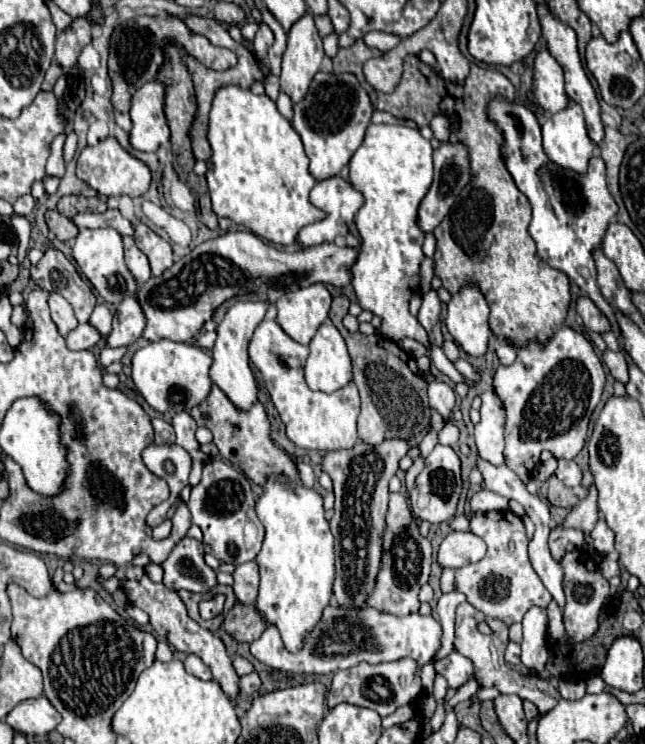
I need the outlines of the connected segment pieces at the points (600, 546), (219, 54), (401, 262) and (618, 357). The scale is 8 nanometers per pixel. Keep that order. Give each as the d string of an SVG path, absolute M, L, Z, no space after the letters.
M601 515L597 525L593 527L593 533L591 533L591 541L593 541L595 551L599 551L599 553L613 553L613 539L615 539L615 535L607 527L607 523L605 523L605 519Z
M141 15L135 19L129 19L127 23L119 25L113 35L111 35L111 47L109 47L109 77L113 83L113 97L111 103L117 111L121 113L129 113L131 107L131 97L133 93L147 81L153 81L159 67L163 65L163 53L161 53L161 45L165 41L175 41L181 47L187 47L187 53L193 55L195 59L199 59L205 67L215 69L215 71L225 71L229 67L233 67L237 63L237 55L225 47L217 47L211 45L207 37L193 33L183 19L179 17L149 17L149 15Z
M371 123L371 125L367 127L367 131L365 131L365 139L363 139L361 147L353 153L351 163L349 163L349 183L365 197L363 207L361 207L361 209L357 211L357 215L355 215L355 225L357 225L357 229L359 229L361 245L363 245L363 249L361 249L361 253L359 253L359 259L357 259L357 263L353 265L353 289L355 289L355 293L357 293L357 301L359 301L361 309L367 309L367 311L371 311L373 315L379 315L379 317L381 317L381 331L383 331L385 337L389 337L389 339L395 341L395 343L401 341L401 339L405 339L405 337L413 337L413 339L421 341L423 345L427 345L429 349L431 349L431 345L429 345L427 331L425 331L425 329L419 325L419 321L409 313L409 301L411 301L413 293L415 293L417 287L419 287L419 265L421 265L421 261L425 259L423 249L421 249L421 245L423 245L423 233L421 233L421 229L417 227L417 207L419 207L421 199L425 197L425 193L429 191L431 181L433 181L433 157L431 157L431 153L433 153L431 143L419 133L419 129L409 127L409 125L403 125L403 123L395 123L395 125L387 125L387 123L373 125L373 123Z
M605 349L603 351L603 363L609 367L609 371L611 371L611 375L615 379L619 379L621 383L629 381L627 363L625 363L625 357L623 357L621 351L609 351L609 349Z

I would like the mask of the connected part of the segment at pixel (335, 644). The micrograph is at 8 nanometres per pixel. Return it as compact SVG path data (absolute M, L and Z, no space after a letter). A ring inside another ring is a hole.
M329 603L323 609L323 617L321 621L313 627L313 631L309 631L305 635L305 645L297 651L297 653L289 653L279 637L279 631L275 625L269 625L265 629L265 633L255 639L251 643L251 653L255 659L259 659L263 665L283 671L283 673L307 673L307 675L325 675L325 673L335 673L337 669L349 669L353 665L359 665L361 661L367 663L383 663L383 661L399 661L405 657L411 657L417 661L419 667L423 667L425 663L435 659L435 653L441 647L441 625L439 621L433 619L433 615L419 615L419 613L411 613L405 617L393 615L393 613L385 613L373 607L361 607L361 609L341 609L335 603Z

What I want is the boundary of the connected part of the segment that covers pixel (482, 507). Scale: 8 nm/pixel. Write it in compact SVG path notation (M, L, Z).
M481 489L479 493L475 493L471 497L471 509L473 511L481 511L481 513L487 513L487 511L505 511L509 507L509 499L493 493L493 491L487 491L487 489Z

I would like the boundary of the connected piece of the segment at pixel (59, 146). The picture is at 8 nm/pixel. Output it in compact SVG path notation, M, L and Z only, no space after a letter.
M65 133L57 135L51 143L51 155L47 161L45 177L63 177L65 175L65 161L63 161L63 143L65 143Z

